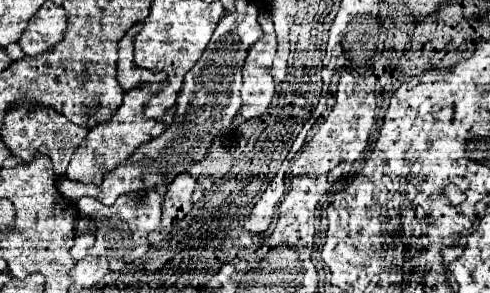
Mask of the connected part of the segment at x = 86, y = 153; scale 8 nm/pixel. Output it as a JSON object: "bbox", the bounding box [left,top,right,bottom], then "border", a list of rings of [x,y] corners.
{"bbox":[67,84,161,184],"border":[[[143,84],[141,88],[133,88],[129,92],[125,92],[123,96],[123,104],[119,106],[117,114],[105,122],[95,126],[93,130],[87,132],[85,140],[77,146],[77,150],[73,152],[73,158],[67,166],[67,178],[75,180],[75,182],[83,182],[83,184],[101,184],[103,174],[113,170],[117,164],[121,164],[123,160],[127,160],[137,146],[145,144],[151,140],[151,126],[155,126],[155,120],[147,120],[143,116],[143,106],[145,102],[155,96],[161,90],[161,84]]]}

